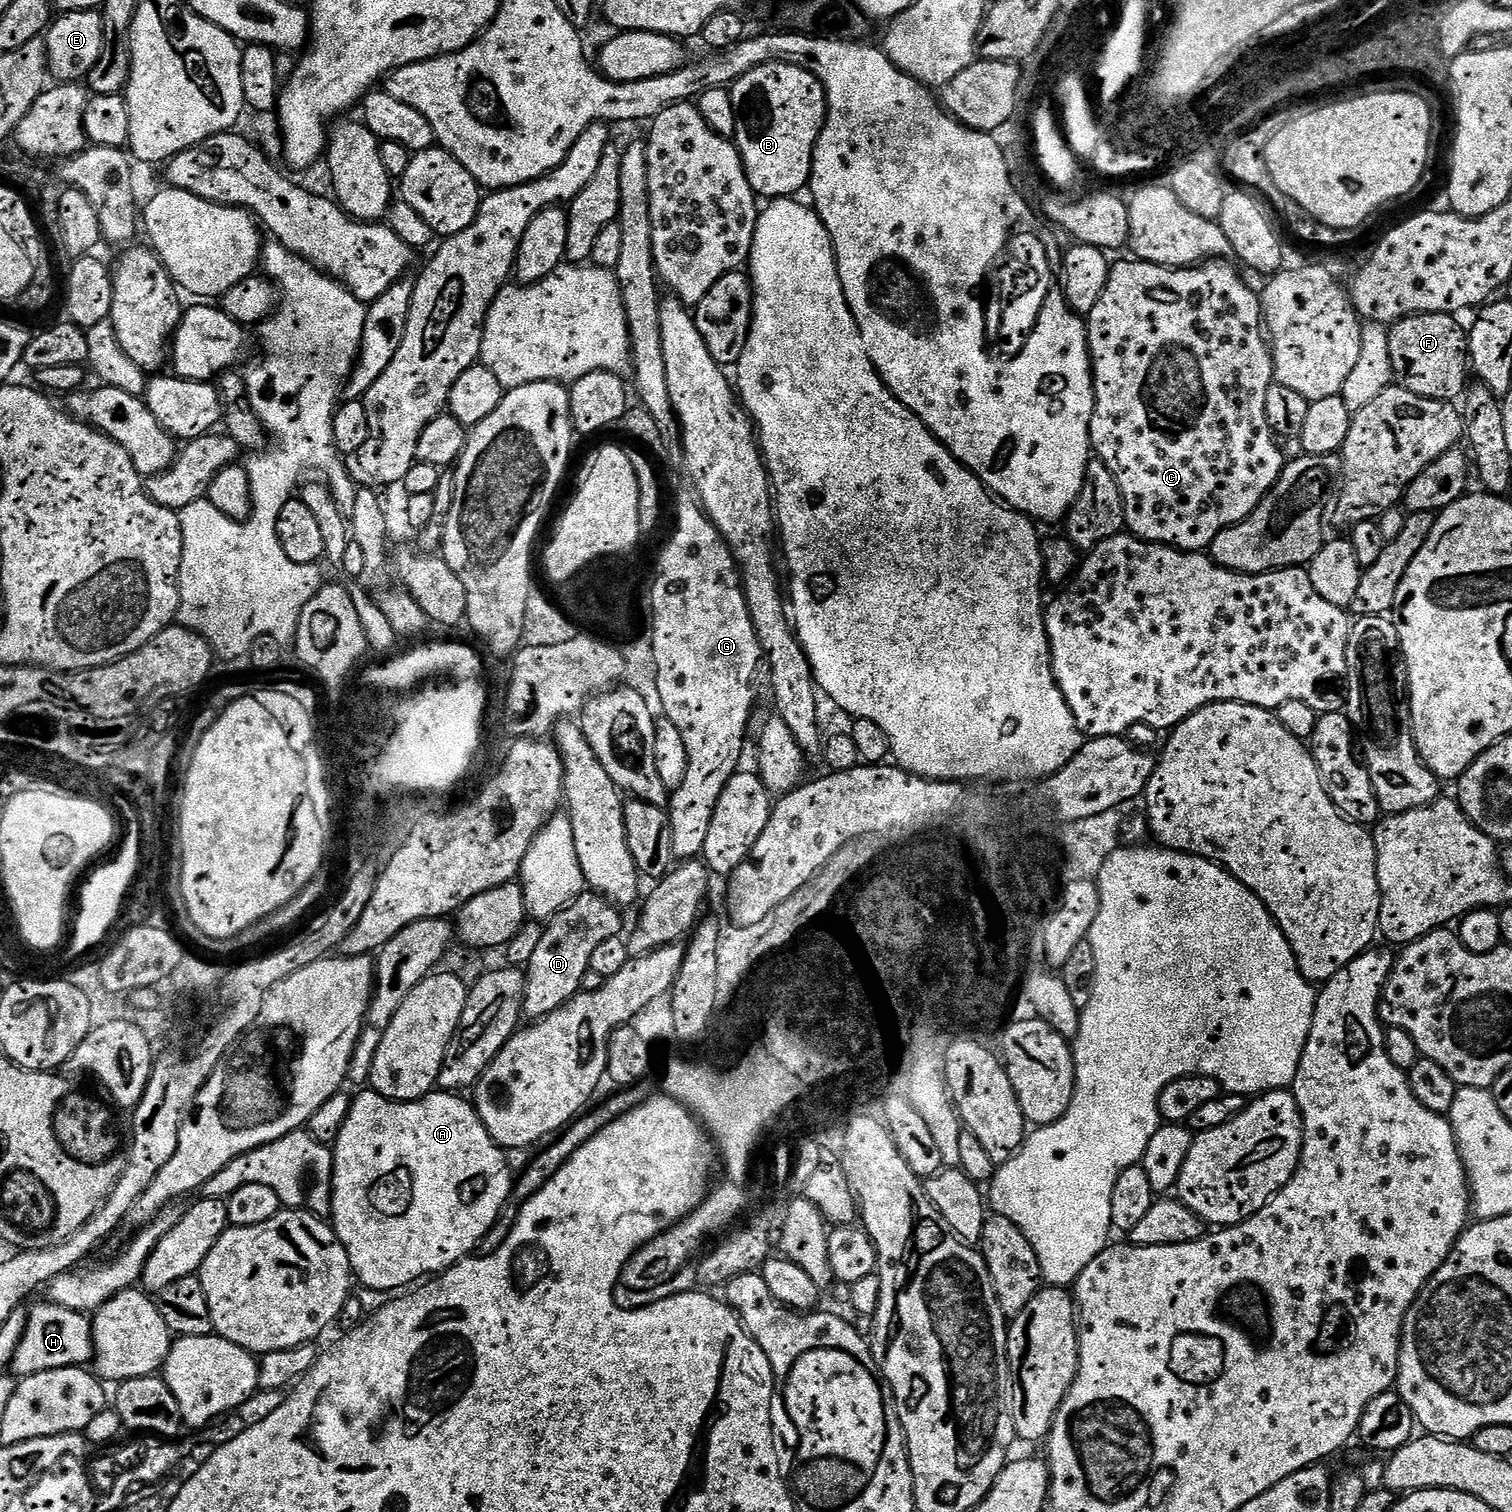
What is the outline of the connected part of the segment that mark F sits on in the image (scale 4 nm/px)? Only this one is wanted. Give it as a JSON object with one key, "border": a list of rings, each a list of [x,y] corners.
{"border":[[[1418,314],[1398,320],[1388,328],[1390,362],[1395,383],[1431,400],[1456,402],[1465,395],[1470,381],[1470,357],[1466,328],[1459,324],[1455,315]]]}

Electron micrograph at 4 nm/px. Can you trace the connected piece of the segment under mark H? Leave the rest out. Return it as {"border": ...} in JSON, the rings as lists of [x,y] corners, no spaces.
{"border":[[[51,1302],[43,1303],[27,1309],[24,1333],[20,1336],[10,1363],[11,1375],[17,1378],[42,1374],[46,1370],[84,1366],[93,1359],[91,1319],[73,1308]]]}

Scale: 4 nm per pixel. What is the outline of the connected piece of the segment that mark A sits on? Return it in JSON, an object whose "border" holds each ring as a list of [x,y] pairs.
{"border":[[[371,1090],[353,1099],[350,1114],[346,1114],[346,1122],[342,1130],[336,1135],[336,1143],[332,1148],[332,1211],[330,1223],[336,1232],[336,1237],[342,1242],[346,1254],[350,1258],[352,1275],[363,1287],[373,1288],[378,1291],[392,1291],[407,1289],[425,1278],[435,1277],[447,1268],[453,1268],[458,1261],[471,1257],[476,1251],[476,1245],[495,1220],[499,1218],[505,1203],[512,1195],[514,1172],[509,1167],[505,1156],[505,1149],[490,1138],[482,1118],[475,1107],[463,1095],[453,1094],[443,1090],[433,1090],[420,1100],[387,1100],[382,1094]]]}

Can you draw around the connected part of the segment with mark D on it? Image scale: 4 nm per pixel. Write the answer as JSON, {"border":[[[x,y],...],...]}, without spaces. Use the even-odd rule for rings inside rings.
{"border":[[[585,890],[547,921],[542,942],[534,949],[534,958],[526,965],[524,981],[524,1016],[539,1018],[561,1008],[571,997],[581,991],[580,983],[587,974],[594,950],[606,938],[621,935],[621,909],[611,900]]]}

